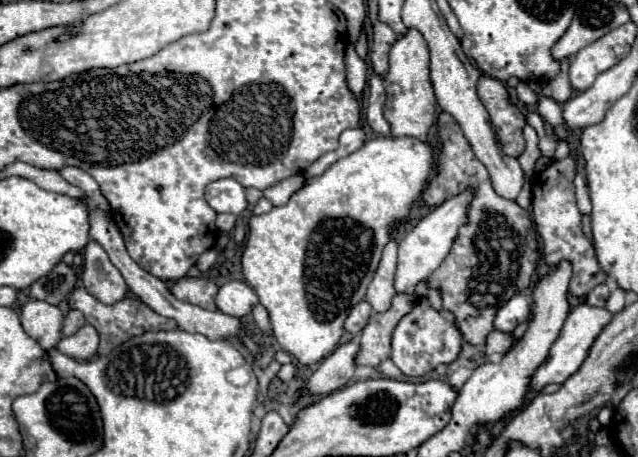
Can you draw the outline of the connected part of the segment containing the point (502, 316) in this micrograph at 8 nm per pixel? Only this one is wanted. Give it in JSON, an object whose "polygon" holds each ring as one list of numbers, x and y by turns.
{"polygon":[[515,294,505,306,499,308,495,316,495,328,501,332,513,332,519,322,525,322,531,314,529,298,523,294]]}

